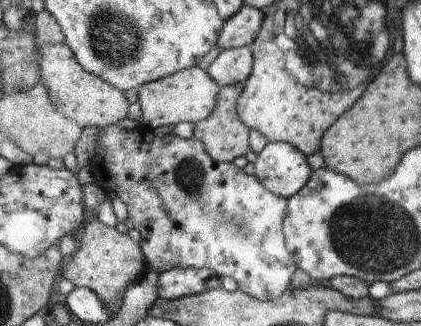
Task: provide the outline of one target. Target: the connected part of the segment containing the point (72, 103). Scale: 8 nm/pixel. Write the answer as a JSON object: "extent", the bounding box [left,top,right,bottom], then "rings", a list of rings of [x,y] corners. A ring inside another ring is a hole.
{"extent":[40,43,129,129],"rings":[[[66,43],[40,45],[40,52],[41,83],[47,87],[49,100],[58,113],[75,120],[81,129],[105,129],[126,118],[129,102],[125,100],[123,91],[84,69]]]}

